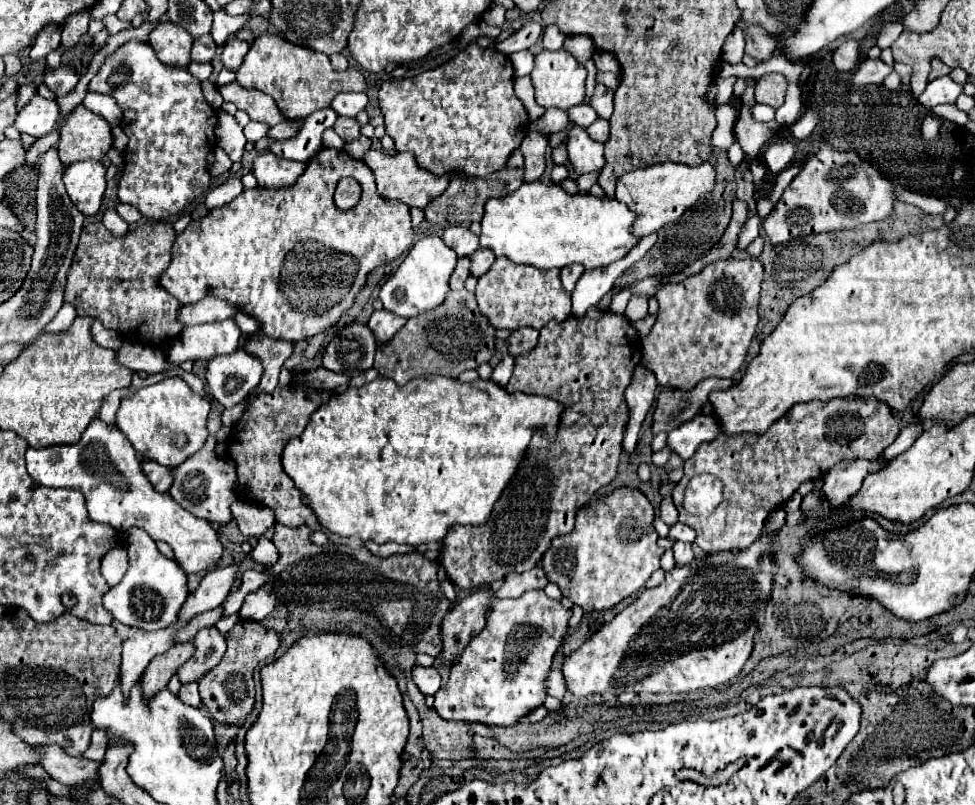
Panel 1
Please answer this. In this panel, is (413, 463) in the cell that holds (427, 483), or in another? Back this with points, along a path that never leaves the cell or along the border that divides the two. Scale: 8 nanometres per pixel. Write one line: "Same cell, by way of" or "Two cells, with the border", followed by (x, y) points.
Same cell, by way of (417, 477)

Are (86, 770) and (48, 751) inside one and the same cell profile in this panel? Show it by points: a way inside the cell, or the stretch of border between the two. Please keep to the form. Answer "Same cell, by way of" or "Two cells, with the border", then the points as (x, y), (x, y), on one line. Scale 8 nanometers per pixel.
Same cell, by way of (84, 774)

